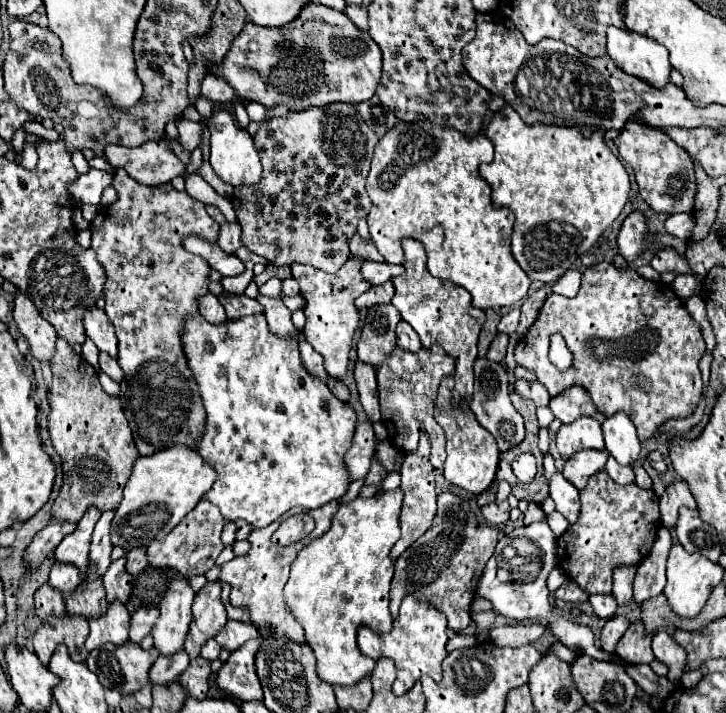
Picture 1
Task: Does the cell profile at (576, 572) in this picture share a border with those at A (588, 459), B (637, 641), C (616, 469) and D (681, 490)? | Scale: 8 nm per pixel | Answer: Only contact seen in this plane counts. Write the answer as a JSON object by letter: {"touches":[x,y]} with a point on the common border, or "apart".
{"A":{"touches":[590,477]},"B":"apart","C":{"touches":[616,481]},"D":{"touches":[659,511]}}

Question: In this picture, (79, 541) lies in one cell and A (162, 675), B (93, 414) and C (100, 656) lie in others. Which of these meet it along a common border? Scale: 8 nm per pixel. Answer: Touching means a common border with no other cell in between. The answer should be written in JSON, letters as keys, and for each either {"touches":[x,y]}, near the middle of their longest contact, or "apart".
{"A":"apart","B":{"touches":[87,509]},"C":"apart"}

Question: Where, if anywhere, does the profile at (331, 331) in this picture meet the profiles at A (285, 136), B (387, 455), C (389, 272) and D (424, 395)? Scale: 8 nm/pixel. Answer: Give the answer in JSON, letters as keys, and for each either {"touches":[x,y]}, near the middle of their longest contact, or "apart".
{"A":{"touches":[318,268]},"B":"apart","C":{"touches":[364,277]},"D":"apart"}

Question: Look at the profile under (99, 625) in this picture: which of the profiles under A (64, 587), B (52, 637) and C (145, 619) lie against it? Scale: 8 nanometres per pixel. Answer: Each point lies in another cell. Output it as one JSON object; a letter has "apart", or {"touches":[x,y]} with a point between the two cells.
{"A":"apart","B":{"touches":[86,637]},"C":{"touches":[129,628]}}

